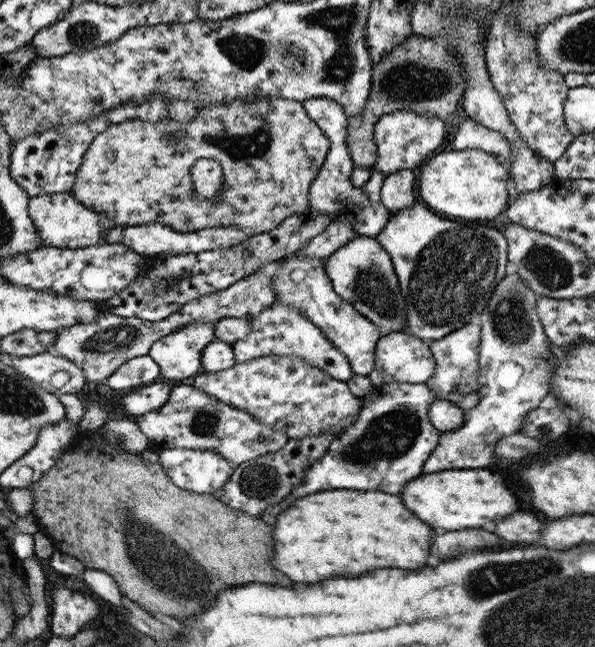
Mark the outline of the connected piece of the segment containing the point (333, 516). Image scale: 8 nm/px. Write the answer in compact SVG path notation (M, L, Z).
M332 490L332 492L320 492L320 494L312 494L308 498L300 498L296 500L286 512L280 514L280 522L276 522L276 556L272 562L276 562L276 566L280 566L280 570L284 570L284 574L288 574L288 578L292 578L294 582L306 582L306 584L316 584L322 580L330 580L330 578L348 578L348 576L360 576L362 572L370 572L370 570L378 570L378 568L404 568L404 570L416 570L416 568L424 568L428 562L428 552L430 552L430 538L434 536L432 528L428 524L424 524L418 516L414 516L402 502L400 496L394 494L382 494L382 492L362 492L362 490Z

